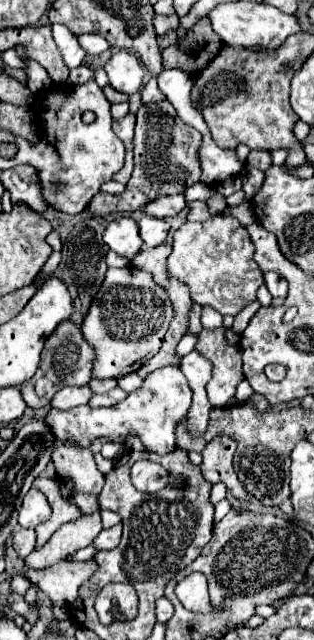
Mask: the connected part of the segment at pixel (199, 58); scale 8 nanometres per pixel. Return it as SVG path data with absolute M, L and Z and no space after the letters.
M200 19L196 27L188 31L188 37L184 41L178 39L176 45L162 51L162 63L166 69L178 67L190 75L198 75L220 51L222 41L212 31L208 19Z

